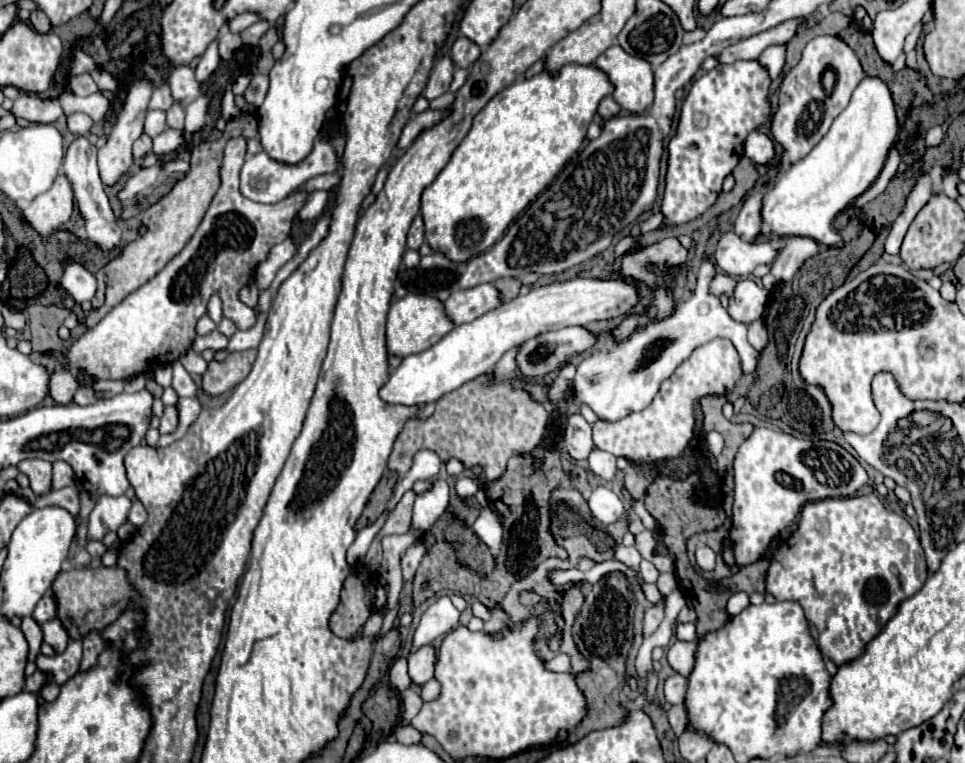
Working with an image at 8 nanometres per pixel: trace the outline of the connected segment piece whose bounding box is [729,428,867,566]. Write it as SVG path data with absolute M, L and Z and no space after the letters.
M755 428L739 446L733 476L733 526L729 536L739 566L759 560L771 540L793 522L805 502L853 496L867 484L867 472L839 444L827 440L799 440L771 428Z

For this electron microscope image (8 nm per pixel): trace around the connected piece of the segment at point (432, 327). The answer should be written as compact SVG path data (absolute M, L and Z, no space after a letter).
M407 294L401 300L397 300L387 316L387 350L395 356L409 356L423 352L437 344L447 332L453 330L453 320L445 312L445 304L429 294Z

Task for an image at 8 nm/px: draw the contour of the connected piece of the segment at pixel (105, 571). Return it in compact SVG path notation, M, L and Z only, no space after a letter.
M113 566L113 568L73 568L69 572L61 572L53 586L51 586L55 598L57 598L57 618L65 626L69 638L75 640L83 638L91 630L103 630L109 624L117 620L117 616L129 606L131 600L137 598L137 592L129 586L125 580L125 570Z

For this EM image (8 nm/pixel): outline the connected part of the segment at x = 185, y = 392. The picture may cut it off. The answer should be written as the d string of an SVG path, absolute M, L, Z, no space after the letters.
M175 360L173 364L173 390L179 394L179 396L195 396L197 394L197 384L195 380L187 374L187 370L181 366L179 360Z

